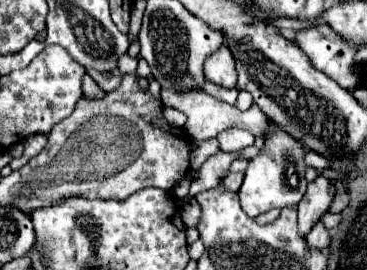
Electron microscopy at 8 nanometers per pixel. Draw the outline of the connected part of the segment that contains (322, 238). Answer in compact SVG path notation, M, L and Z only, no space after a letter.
M317 222L313 226L313 230L307 234L307 246L313 248L313 250L323 250L323 248L329 246L329 242L331 242L329 232L327 232L327 228L321 222Z

